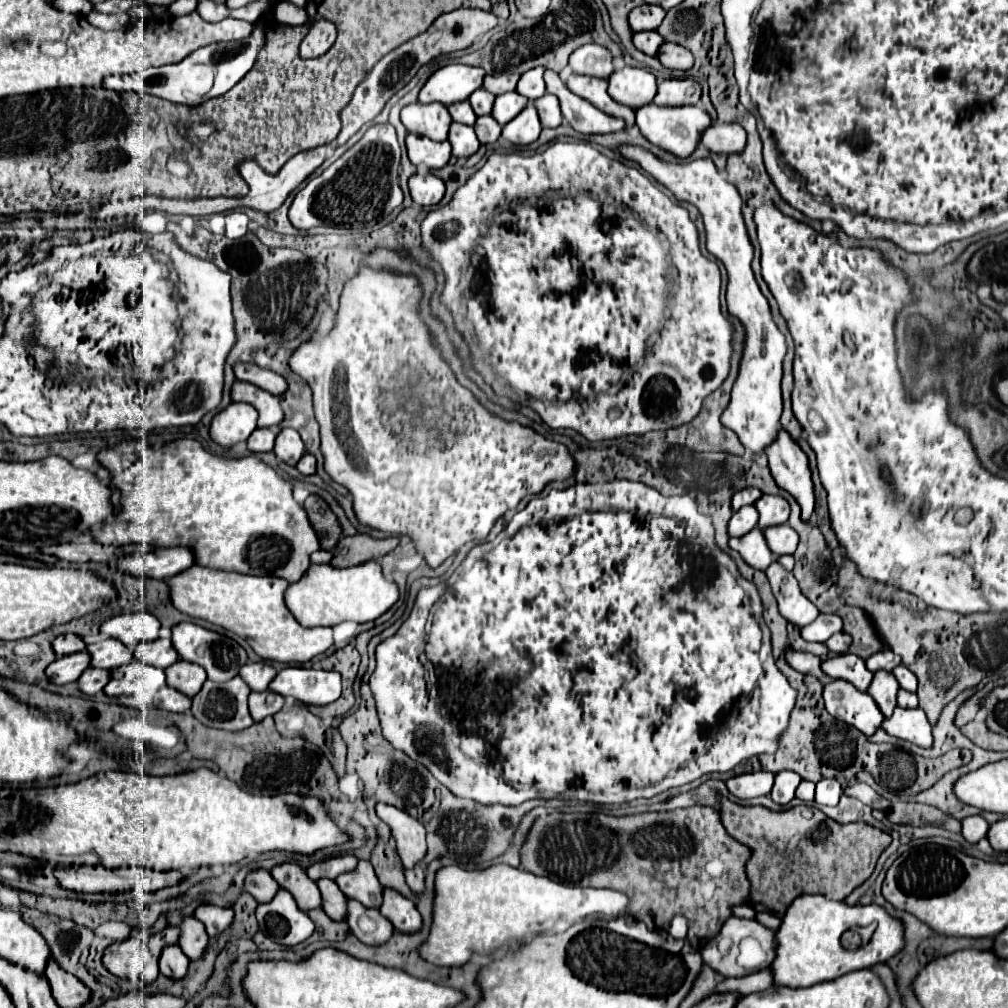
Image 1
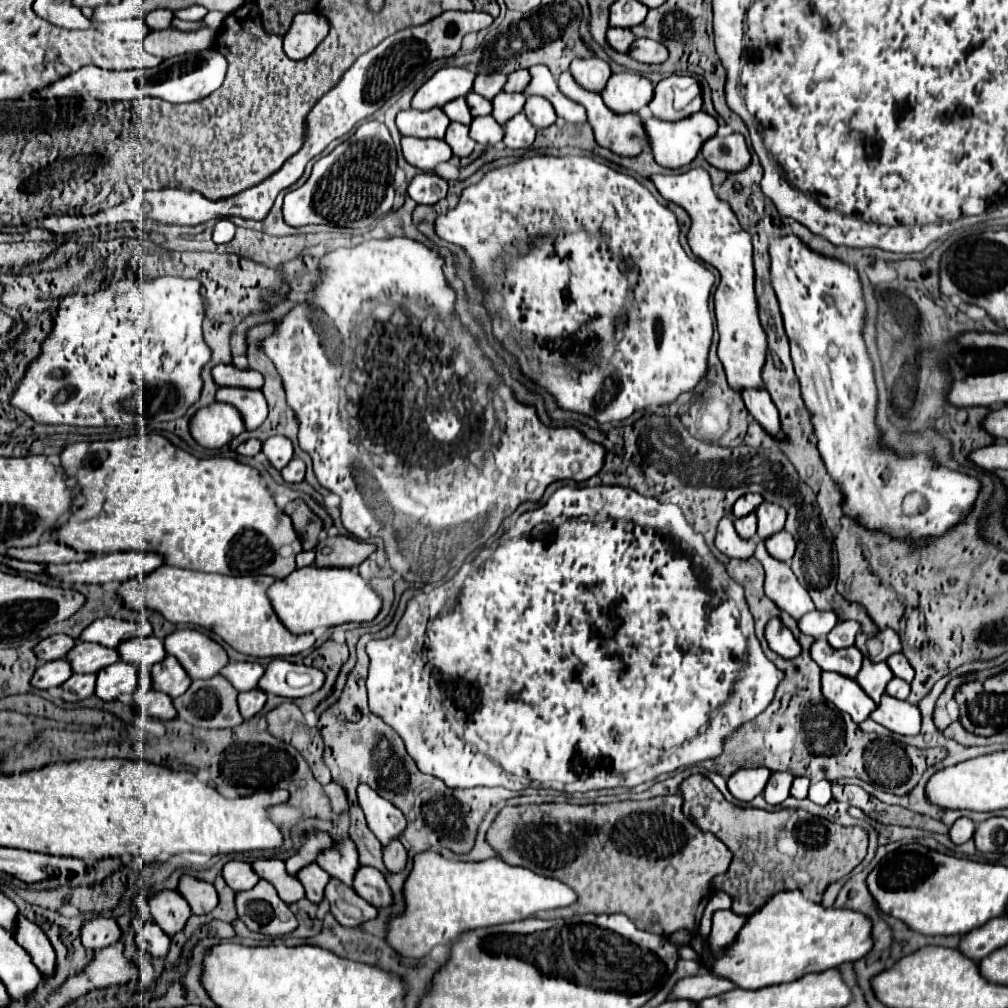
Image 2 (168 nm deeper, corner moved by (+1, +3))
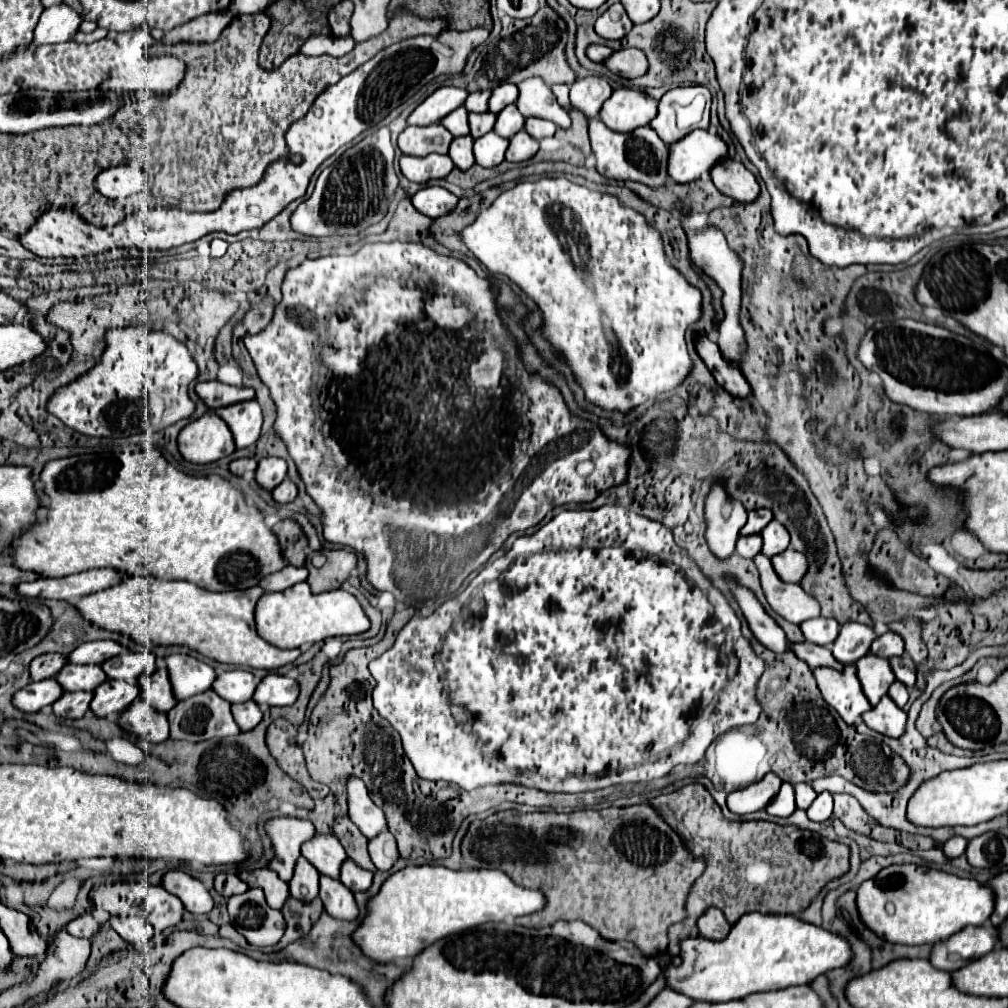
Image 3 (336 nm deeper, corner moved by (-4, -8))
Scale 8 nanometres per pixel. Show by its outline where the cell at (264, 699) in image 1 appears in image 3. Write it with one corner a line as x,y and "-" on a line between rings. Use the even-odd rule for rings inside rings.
246,701
242,705
232,705
234,719
238,721
240,731
250,731
262,721
262,713
254,701

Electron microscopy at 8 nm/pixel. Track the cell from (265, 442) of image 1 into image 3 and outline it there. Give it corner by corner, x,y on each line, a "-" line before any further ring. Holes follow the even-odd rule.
236,459
228,467
230,467
230,473
232,475
242,477
246,471
250,471
250,473
256,471
256,465
258,465
258,461
254,461
254,459

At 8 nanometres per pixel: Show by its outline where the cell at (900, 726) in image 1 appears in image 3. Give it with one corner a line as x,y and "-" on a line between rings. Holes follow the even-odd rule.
886,695
876,707
862,713
862,721
882,735
900,737
904,733
906,713
898,705
894,705
894,701
890,701
890,697

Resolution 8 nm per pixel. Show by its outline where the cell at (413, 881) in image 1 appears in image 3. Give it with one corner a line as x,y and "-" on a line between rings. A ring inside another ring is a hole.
390,831
378,833
378,837
368,839
368,853
370,853
372,863
380,871
388,871
396,863
396,859
400,857
398,849
396,849
396,841

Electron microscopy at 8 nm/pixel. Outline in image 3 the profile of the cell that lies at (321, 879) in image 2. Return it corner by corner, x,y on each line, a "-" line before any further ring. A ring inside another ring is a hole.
298,857
298,865
294,867
294,877
288,881
288,887
292,897
312,901
318,897
318,871
304,857

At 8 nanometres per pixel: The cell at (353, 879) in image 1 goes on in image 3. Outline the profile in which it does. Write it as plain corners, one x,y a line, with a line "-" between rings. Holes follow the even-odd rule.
316,833
306,845
302,845
302,855
318,869
318,873
338,879
340,865
344,859
348,859
344,847
334,835
320,835

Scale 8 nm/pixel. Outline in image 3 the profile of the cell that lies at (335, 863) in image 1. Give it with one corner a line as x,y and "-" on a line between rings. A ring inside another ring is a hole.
276,817
264,823
264,831
276,855
268,867
274,869
282,881
290,881
296,859
300,855
300,845
316,833
314,825
296,817

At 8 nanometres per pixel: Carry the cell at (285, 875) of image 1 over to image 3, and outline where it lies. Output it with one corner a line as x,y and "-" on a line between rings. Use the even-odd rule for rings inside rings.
254,869
252,875
256,877
256,885
264,891
266,903
272,909
282,909
282,905
290,895
288,885
272,869

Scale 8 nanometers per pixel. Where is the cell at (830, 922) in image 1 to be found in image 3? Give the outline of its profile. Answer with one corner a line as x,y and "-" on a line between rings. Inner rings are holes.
746,913
740,917
722,941
704,937
680,941
680,965
672,965
666,953
660,957
666,987
694,997
694,1001
732,1001
760,991
778,991
790,985
808,985
818,975
844,967
852,959
844,937
822,927
800,921
796,915

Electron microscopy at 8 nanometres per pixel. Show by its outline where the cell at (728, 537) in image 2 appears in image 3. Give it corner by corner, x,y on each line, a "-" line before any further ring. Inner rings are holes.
722,481
710,487
704,501
706,541
716,557
728,557
734,553
740,529
746,523
746,509
740,501
734,501

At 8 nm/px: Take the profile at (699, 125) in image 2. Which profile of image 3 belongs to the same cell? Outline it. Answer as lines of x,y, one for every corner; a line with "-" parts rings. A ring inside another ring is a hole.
704,129
692,131
682,141
670,145
668,175
678,183
696,181
726,155
728,147
718,135
710,135

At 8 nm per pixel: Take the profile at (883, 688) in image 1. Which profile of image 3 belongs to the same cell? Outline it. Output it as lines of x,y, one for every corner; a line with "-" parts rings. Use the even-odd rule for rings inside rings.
868,653
866,657
856,661
856,667
858,667
858,679
862,683
864,695
868,697
870,705
876,705
880,697
888,693
888,687
896,679
890,669
888,659

